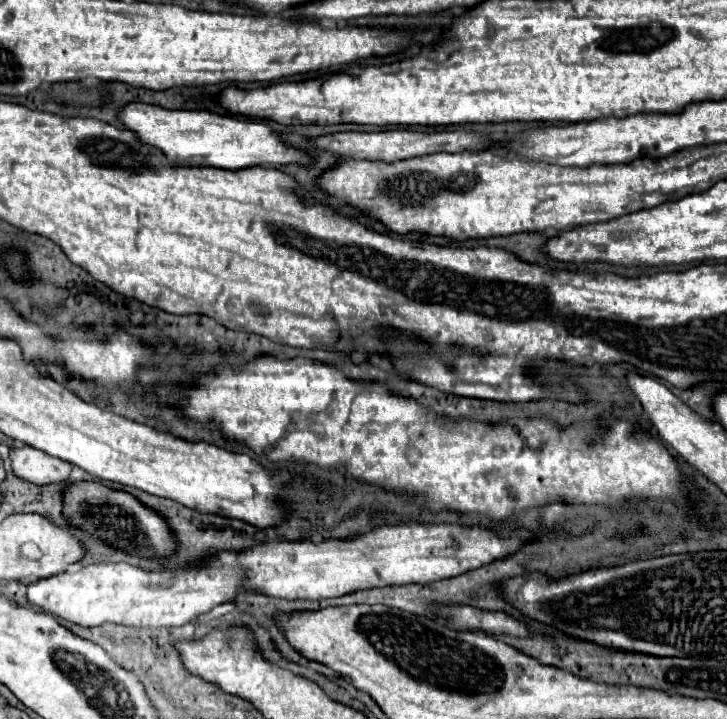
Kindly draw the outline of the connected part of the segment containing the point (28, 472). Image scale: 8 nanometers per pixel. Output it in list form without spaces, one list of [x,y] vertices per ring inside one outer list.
[[[32,446],[10,448],[8,458],[10,458],[12,472],[18,478],[32,484],[52,484],[70,478],[70,470],[72,470],[70,462],[48,456]]]

